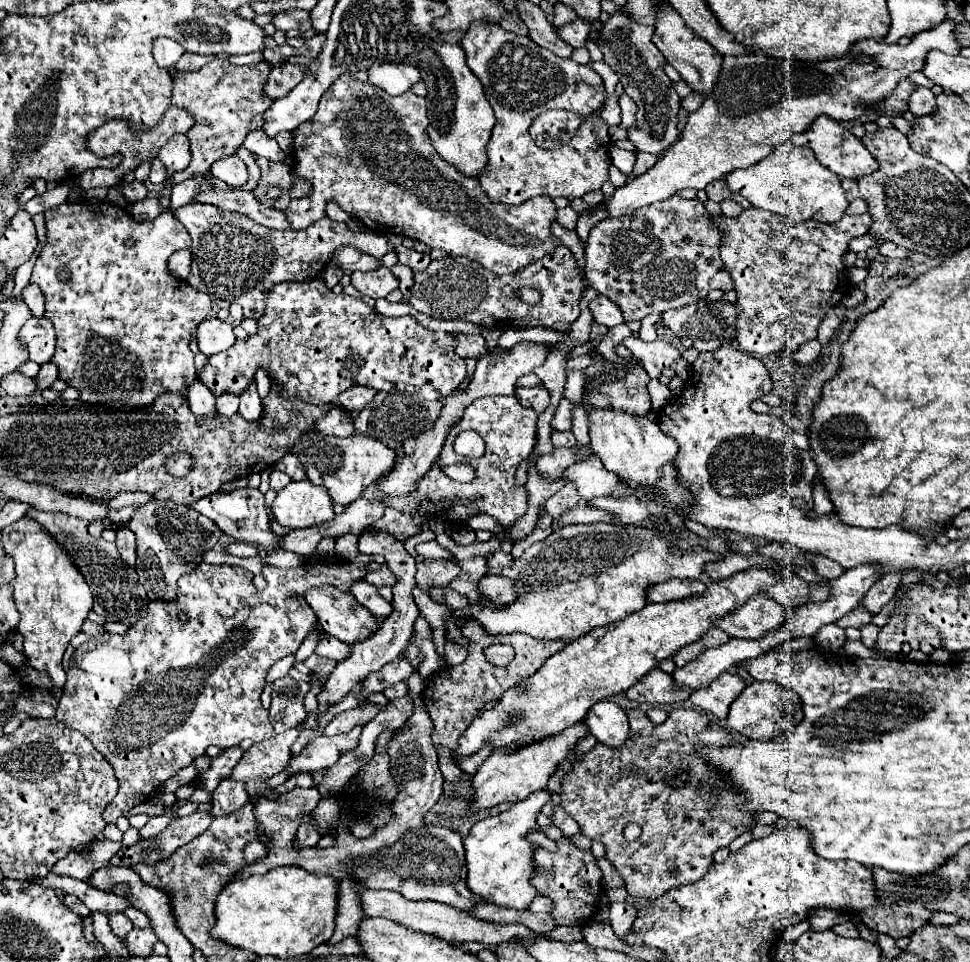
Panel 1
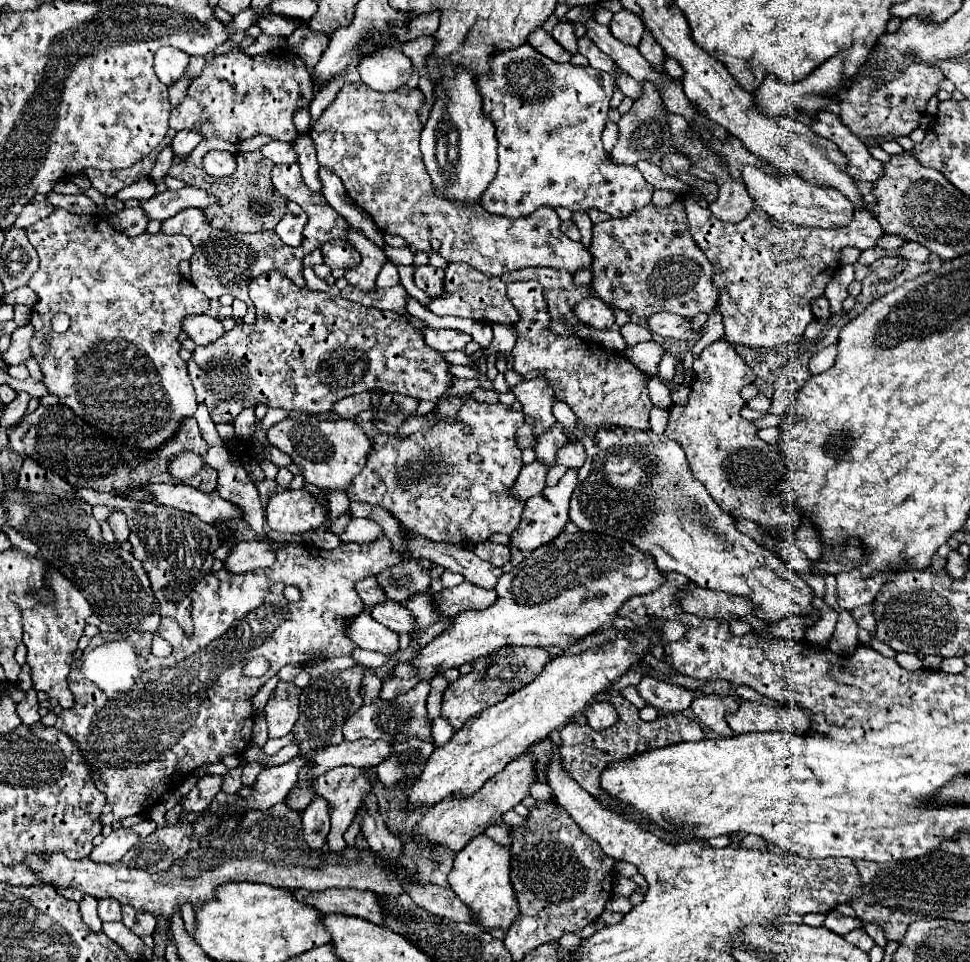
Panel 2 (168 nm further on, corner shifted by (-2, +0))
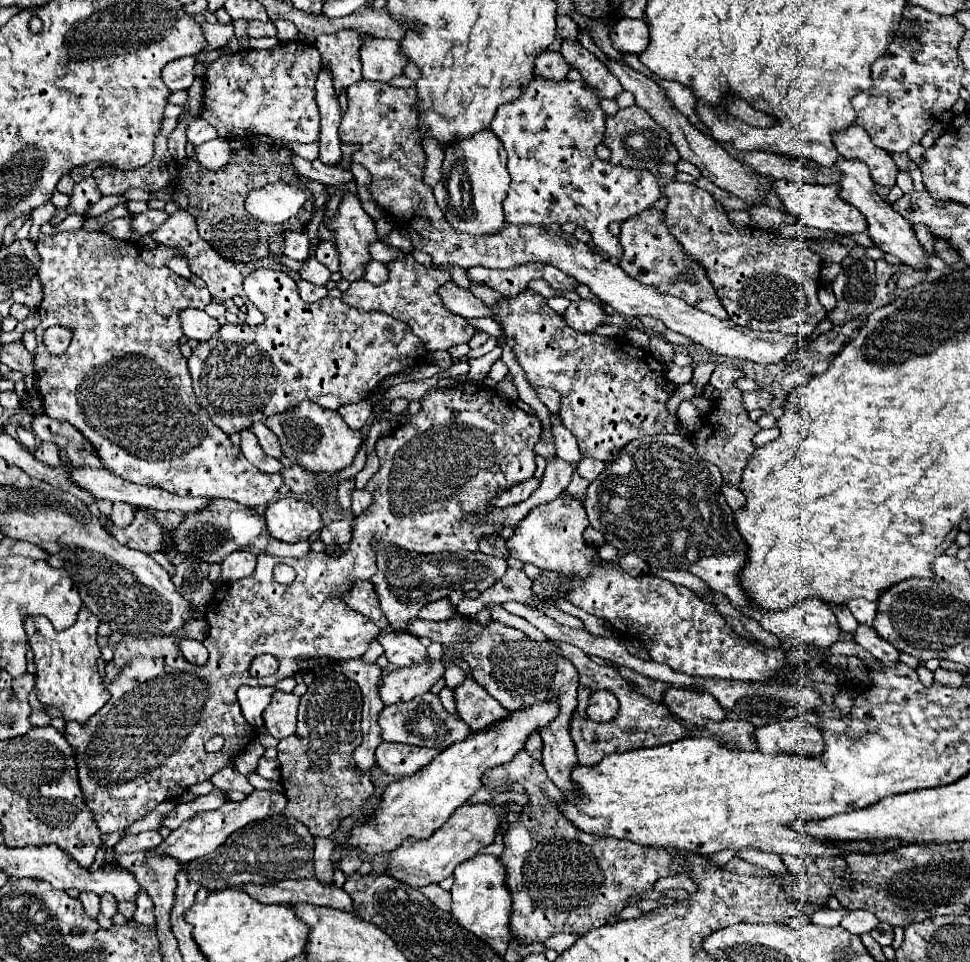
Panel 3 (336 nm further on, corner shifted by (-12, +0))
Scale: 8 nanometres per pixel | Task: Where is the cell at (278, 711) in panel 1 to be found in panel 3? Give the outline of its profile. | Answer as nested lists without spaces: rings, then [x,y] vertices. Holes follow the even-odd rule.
[[[276,691],[276,695],[272,695],[272,703],[264,711],[264,725],[272,737],[286,739],[294,735],[298,701],[300,697],[296,697],[294,693]]]

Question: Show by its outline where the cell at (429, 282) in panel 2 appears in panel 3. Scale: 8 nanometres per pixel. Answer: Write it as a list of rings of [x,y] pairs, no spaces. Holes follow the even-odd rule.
[[[450,281],[440,289],[440,297],[444,305],[456,315],[462,315],[466,319],[490,317],[502,327],[506,345],[516,355],[516,361],[526,373],[526,379],[532,385],[554,389],[560,395],[560,421],[564,423],[568,431],[572,431],[584,457],[610,463],[612,459],[616,459],[618,451],[624,449],[624,445],[628,445],[632,439],[640,439],[644,435],[660,435],[660,433],[678,431],[678,419],[666,407],[676,387],[666,379],[664,367],[650,351],[634,347],[624,337],[612,339],[612,337],[602,337],[596,333],[572,331],[564,323],[564,319],[546,305],[546,299],[534,293],[532,289],[524,289],[512,299],[502,297],[496,305],[484,305],[484,301],[474,297],[468,289],[460,289]]]

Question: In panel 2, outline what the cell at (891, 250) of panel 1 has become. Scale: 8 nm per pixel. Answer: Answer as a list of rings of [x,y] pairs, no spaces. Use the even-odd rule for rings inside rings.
[[[906,241],[906,243],[898,249],[898,255],[900,255],[900,257],[906,257],[906,259],[912,259],[912,261],[918,261],[918,263],[926,263],[930,251],[928,251],[926,247],[922,247],[920,243]]]

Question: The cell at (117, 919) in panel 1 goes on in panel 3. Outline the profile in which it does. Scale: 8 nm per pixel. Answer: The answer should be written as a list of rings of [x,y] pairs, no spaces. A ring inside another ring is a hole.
[[[100,895],[100,911],[106,915],[106,917],[112,917],[116,911],[118,911],[118,901],[112,899],[112,895]]]

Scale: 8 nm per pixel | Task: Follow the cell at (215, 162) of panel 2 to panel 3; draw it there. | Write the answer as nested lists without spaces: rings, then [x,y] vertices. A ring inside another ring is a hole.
[[[220,137],[208,143],[202,143],[200,147],[194,147],[194,151],[196,151],[196,161],[200,161],[206,169],[212,169],[212,171],[218,171],[220,167],[224,167],[232,157],[228,141]]]

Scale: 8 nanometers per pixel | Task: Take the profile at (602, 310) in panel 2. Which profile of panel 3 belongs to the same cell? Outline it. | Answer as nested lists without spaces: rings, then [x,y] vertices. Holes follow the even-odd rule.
[[[584,299],[572,301],[562,317],[568,323],[568,327],[580,333],[594,331],[598,325],[606,323],[606,311],[598,303],[584,301]]]

